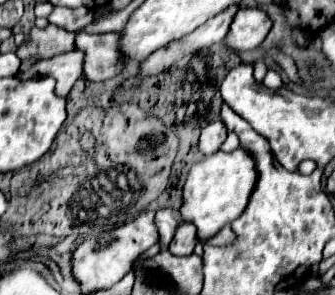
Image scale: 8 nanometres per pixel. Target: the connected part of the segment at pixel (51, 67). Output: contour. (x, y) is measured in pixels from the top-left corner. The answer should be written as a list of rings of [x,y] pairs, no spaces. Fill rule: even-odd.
[[[73,49],[69,53],[55,55],[51,59],[41,59],[35,67],[29,71],[19,71],[19,77],[31,77],[33,73],[43,77],[55,77],[57,81],[57,93],[67,95],[73,87],[73,83],[83,75],[85,65],[85,53],[79,49]]]

